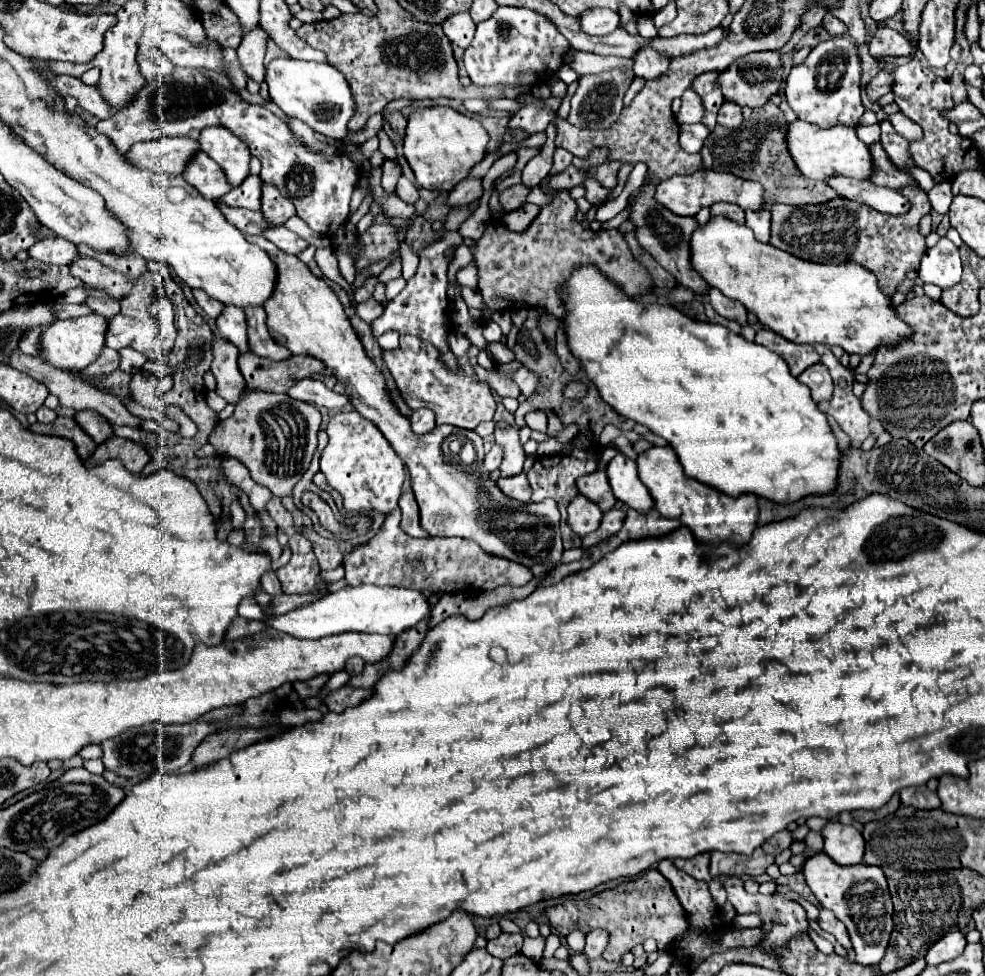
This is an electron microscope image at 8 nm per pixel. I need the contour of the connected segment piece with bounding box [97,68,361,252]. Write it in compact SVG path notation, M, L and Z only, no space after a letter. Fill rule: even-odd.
M175 68L173 70L173 78L155 78L151 82L145 84L145 88L139 90L137 98L123 108L121 112L101 120L97 124L97 130L101 134L105 134L121 154L127 154L127 150L137 144L137 142L147 142L147 140L155 140L161 136L189 136L189 138L199 138L201 130L207 126L225 126L229 128L235 136L239 136L251 150L251 156L257 156L261 162L261 178L265 182L271 182L279 188L279 192L289 198L295 208L297 208L297 216L317 234L329 238L329 246L333 248L333 252L339 250L339 242L337 242L337 232L339 228L347 222L349 218L349 202L351 202L351 192L359 180L359 168L357 164L353 164L343 152L335 154L331 160L325 160L321 154L315 154L311 150L307 150L305 146L301 146L295 136L289 132L287 124L283 120L279 120L271 110L267 110L265 106L257 104L257 102L247 102L243 100L235 90L227 90L225 86L213 82L211 78L203 76L199 70L193 68Z

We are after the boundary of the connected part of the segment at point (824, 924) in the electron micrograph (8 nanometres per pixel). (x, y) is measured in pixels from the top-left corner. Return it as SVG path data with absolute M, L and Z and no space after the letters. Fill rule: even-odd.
M821 910L819 912L819 918L817 918L817 922L819 922L819 926L825 930L825 932L829 932L829 934L833 934L835 938L837 938L837 942L843 946L843 948L847 948L847 950L851 950L851 940L849 940L849 934L847 934L847 928L831 914L831 910Z

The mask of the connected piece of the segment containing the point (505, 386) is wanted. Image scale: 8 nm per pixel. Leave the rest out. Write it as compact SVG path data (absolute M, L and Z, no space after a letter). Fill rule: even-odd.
M509 362L503 366L495 366L495 372L487 372L485 368L481 368L479 364L473 366L477 378L485 378L489 382L489 386L497 392L502 398L513 397L518 398L521 394L519 388L515 386L515 382L511 380L511 374L521 366L521 362Z

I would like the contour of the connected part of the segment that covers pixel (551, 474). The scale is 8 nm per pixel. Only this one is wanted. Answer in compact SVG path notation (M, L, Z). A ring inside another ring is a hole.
M541 456L535 460L527 478L533 488L533 502L553 498L559 504L560 528L570 528L565 522L569 502L579 494L575 480L589 472L595 472L597 464L581 462L571 456Z

